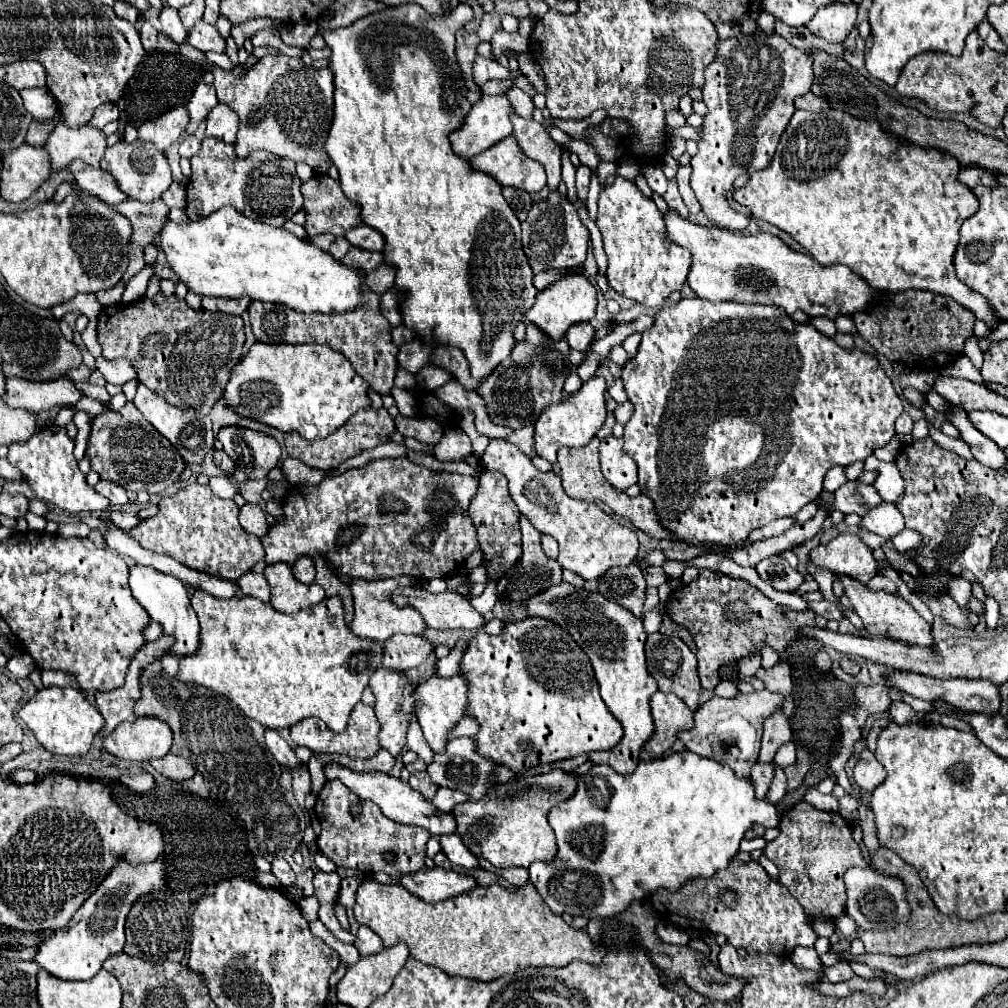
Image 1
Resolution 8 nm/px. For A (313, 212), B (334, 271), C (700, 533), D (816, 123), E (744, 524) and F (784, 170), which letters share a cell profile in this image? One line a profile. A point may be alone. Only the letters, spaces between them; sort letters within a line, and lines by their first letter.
A
B
C E
D F

